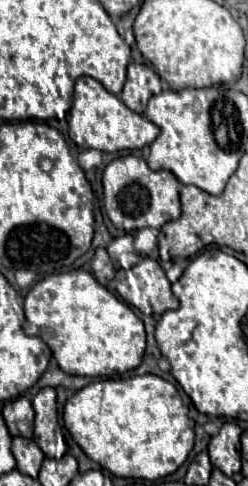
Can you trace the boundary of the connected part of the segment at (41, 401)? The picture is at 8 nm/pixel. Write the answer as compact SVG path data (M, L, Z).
M43 387L33 399L33 409L35 409L33 425L35 443L41 447L46 457L60 459L68 452L68 444L58 421L55 389Z

